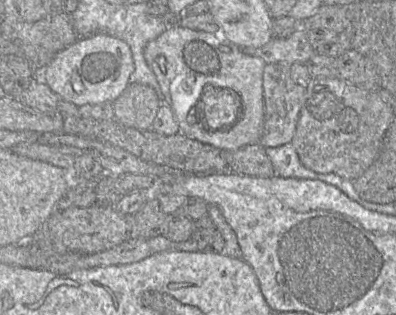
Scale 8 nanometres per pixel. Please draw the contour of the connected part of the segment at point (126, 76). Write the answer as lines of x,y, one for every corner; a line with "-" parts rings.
93,34
80,37
57,53
41,75
42,82
60,99
81,107
112,103
128,86
133,71
133,57
126,42
107,34

